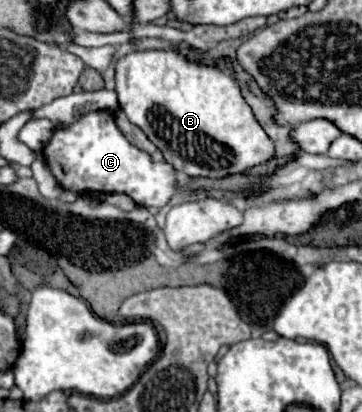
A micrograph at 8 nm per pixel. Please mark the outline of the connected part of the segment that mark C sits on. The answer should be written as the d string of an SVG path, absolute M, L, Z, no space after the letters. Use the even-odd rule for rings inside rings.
M106 110L88 112L74 124L56 128L42 152L56 182L66 190L84 196L120 192L130 196L138 206L162 208L180 186L180 174L168 162L154 162L148 152L130 144L114 124L112 112Z

